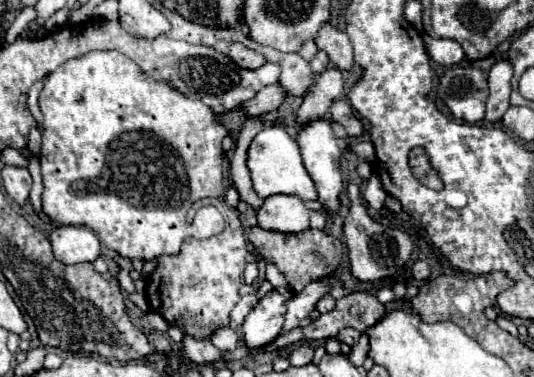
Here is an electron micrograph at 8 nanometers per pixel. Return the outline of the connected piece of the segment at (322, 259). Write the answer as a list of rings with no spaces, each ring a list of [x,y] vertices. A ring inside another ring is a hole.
[[[252,227],[248,237],[250,237],[250,243],[258,249],[258,253],[284,273],[294,293],[300,293],[310,281],[330,277],[332,271],[340,265],[342,243],[312,227],[306,229],[304,233],[276,233],[262,227]]]

